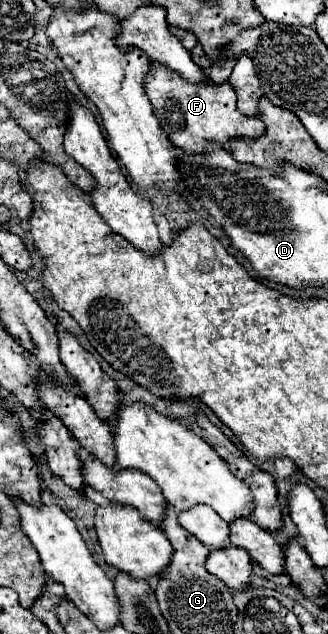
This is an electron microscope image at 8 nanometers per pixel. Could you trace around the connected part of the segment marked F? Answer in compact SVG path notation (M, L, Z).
M151 62L143 88L167 138L187 152L203 152L207 142L217 142L223 146L231 138L255 138L265 130L259 118L245 116L237 110L235 92L229 82L215 84L211 80L201 80L199 84L191 84L179 72L173 72L159 62Z

